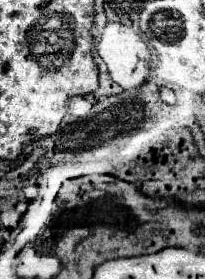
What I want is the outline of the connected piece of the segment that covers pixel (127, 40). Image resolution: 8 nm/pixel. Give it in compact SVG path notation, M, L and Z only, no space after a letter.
M107 23L101 35L101 41L97 43L99 55L107 63L109 75L115 83L119 83L123 89L133 89L139 87L147 77L149 77L149 47L147 43L129 27L123 23Z

